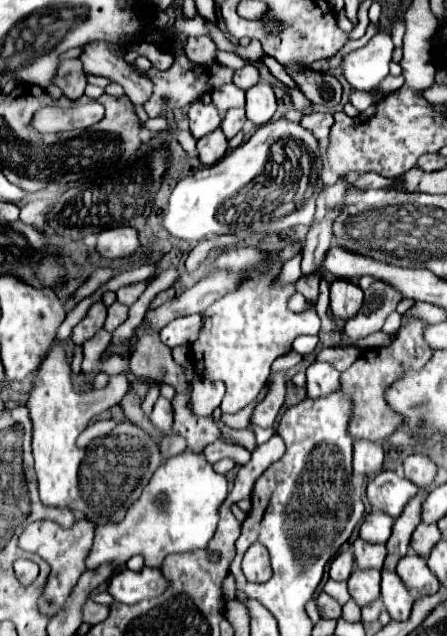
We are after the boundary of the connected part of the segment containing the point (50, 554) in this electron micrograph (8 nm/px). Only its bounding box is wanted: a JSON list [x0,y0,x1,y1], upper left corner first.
[19,520,95,618]

